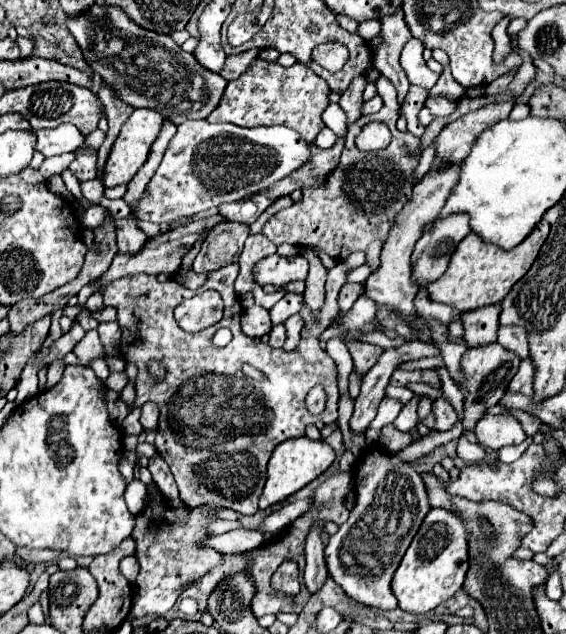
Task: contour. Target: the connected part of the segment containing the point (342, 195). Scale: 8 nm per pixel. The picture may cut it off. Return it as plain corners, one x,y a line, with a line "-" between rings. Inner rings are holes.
379,76
375,82
377,94
383,98
383,108
377,114
361,116
349,126
345,150
341,154
339,166
329,174
323,186
319,188
305,188
305,198
291,208
281,210
275,214
263,228
263,234
275,242
275,246
287,244
315,244
323,248
331,258
341,260
347,258
351,252
363,250
367,254
367,264
371,270
377,270
381,246
393,226
395,214
405,206
409,200
407,196
413,190
413,168
419,162
419,138
413,134
401,134
395,128
395,116
399,116
397,92
385,76
-
373,122
385,122
393,134
391,144
379,152
361,152
355,146
357,132

